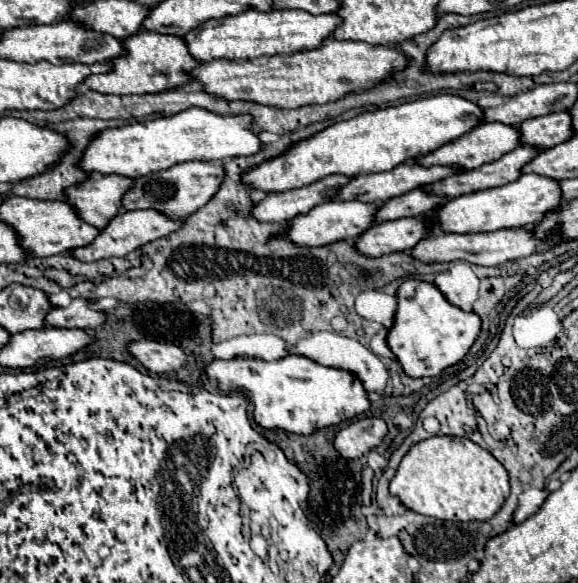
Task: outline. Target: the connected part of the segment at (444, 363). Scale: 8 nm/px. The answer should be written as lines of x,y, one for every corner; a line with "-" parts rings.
408,278
400,284
396,298
398,308
394,324
386,334
386,344
410,378
438,376
444,368
460,362
478,338
480,318
474,312
464,312
452,306
434,284

